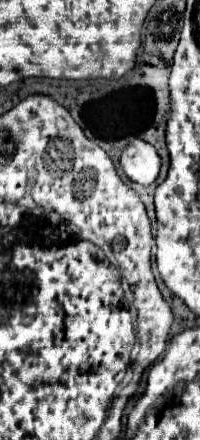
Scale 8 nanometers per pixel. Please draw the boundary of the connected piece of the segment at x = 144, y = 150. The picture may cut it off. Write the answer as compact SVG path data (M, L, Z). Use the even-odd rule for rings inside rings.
M136 138L130 142L120 156L120 164L124 174L138 184L150 186L160 172L160 156L152 144Z

